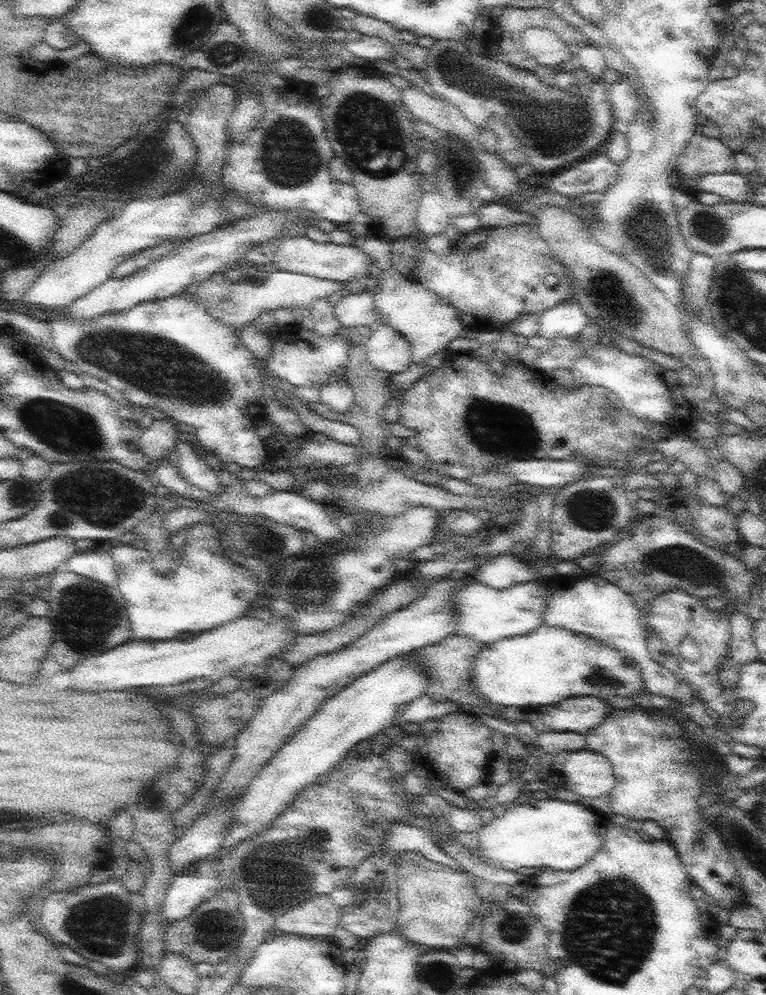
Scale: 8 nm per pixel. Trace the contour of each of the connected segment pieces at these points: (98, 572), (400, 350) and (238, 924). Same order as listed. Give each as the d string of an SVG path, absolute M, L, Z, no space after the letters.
M86 550L77 552L66 562L67 570L93 581L103 582L108 587L117 584L117 568L111 551Z
M389 324L380 325L371 332L365 343L368 360L391 375L404 372L411 363L410 341Z
M223 888L216 896L204 901L192 915L179 921L172 921L165 931L165 954L176 952L188 957L192 964L210 962L220 964L240 944L245 931L245 920L240 910L240 898L236 890Z

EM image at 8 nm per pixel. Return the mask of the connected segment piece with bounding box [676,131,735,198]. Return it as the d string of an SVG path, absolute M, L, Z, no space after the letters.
M695 131L686 146L686 151L678 158L676 170L682 176L682 187L684 190L691 190L696 198L700 195L697 192L698 182L706 174L725 174L735 172L735 153L718 138L708 138L703 131Z

